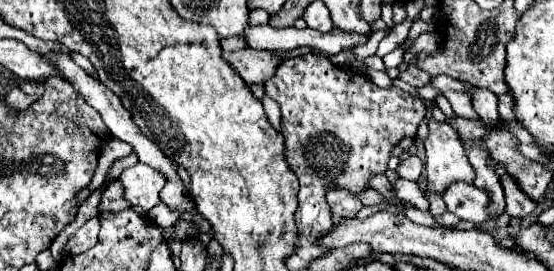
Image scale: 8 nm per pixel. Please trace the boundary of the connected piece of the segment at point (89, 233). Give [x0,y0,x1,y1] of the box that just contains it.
[67,217,99,255]

